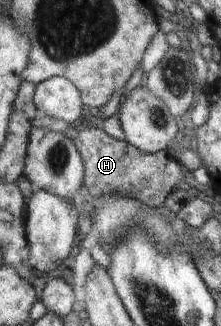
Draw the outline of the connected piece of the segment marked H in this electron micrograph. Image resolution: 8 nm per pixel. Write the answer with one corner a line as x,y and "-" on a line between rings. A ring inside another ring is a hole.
99,128
83,129
70,135
84,165
84,185
94,199
123,192
154,208
163,207
167,195
185,179
185,166
166,151
148,154
125,139
115,139

